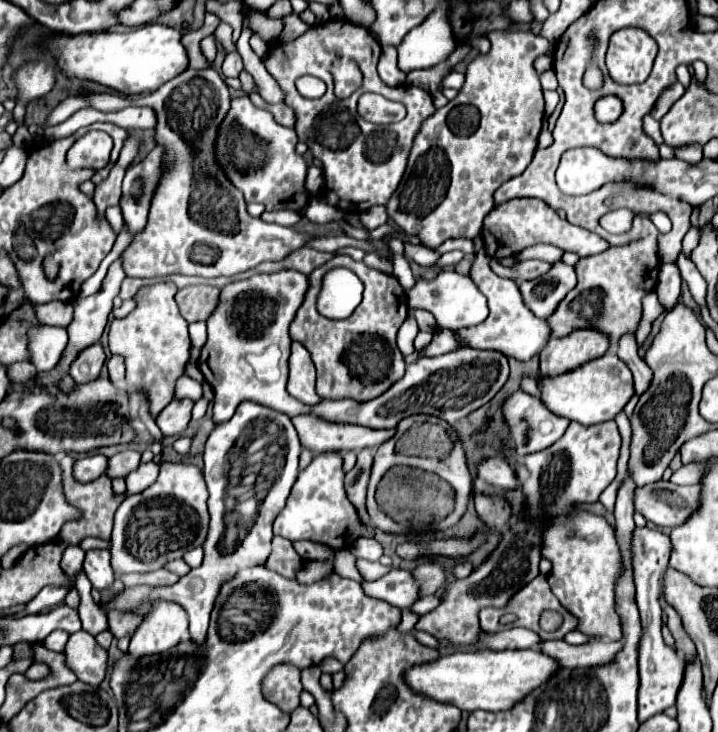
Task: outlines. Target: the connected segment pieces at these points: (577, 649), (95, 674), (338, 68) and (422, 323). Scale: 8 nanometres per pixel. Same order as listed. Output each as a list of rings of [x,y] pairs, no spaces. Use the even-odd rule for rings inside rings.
[[[546,640],[538,648],[556,658],[564,668],[596,668],[598,664],[610,664],[610,660],[614,660],[614,656],[622,650],[622,644],[592,640],[572,646],[564,640]]]
[[[80,630],[70,636],[66,644],[66,664],[74,670],[78,680],[90,686],[100,686],[108,670],[108,652],[90,636]]]
[[[338,62],[334,64],[334,92],[340,100],[348,98],[362,82],[362,76],[360,76],[360,70],[354,66],[354,62]]]
[[[410,310],[408,314],[418,322],[418,328],[420,328],[420,330],[434,332],[434,330],[438,328],[438,324],[436,324],[436,320],[430,316],[430,312],[424,312],[424,310]]]

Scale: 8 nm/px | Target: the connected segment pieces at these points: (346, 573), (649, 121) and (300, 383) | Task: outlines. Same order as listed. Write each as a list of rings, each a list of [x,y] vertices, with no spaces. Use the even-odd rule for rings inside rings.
[[[342,550],[336,554],[336,560],[334,560],[334,572],[344,576],[344,578],[350,578],[350,580],[356,580],[356,582],[364,582],[362,574],[358,572],[356,568],[356,558],[348,552],[348,550]]]
[[[646,116],[644,118],[644,130],[646,130],[646,134],[660,146],[664,140],[662,140],[662,134],[660,134],[660,122],[658,120],[654,120],[652,116]]]
[[[292,344],[290,354],[290,376],[288,376],[288,392],[296,400],[304,404],[320,404],[322,398],[316,394],[316,370],[310,360],[308,350],[300,344]]]

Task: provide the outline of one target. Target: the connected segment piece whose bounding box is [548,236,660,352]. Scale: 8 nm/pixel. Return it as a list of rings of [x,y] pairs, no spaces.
[[[642,236],[642,240],[632,240],[624,246],[610,246],[602,254],[586,256],[576,262],[578,286],[570,292],[554,316],[550,316],[552,336],[562,338],[574,330],[594,328],[608,336],[610,348],[608,352],[616,352],[618,340],[626,332],[636,332],[642,320],[642,298],[654,290],[658,282],[658,244],[654,236]]]

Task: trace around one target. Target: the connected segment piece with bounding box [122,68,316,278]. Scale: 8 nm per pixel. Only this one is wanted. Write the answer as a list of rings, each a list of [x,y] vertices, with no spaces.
[[[214,68],[186,70],[152,94],[142,96],[142,100],[144,106],[154,108],[158,114],[156,140],[166,146],[170,168],[152,198],[146,228],[122,254],[128,276],[234,276],[266,260],[284,260],[316,238],[314,234],[252,218],[246,212],[242,192],[238,192],[220,166],[214,164],[212,148],[216,132],[230,108],[228,86]]]

